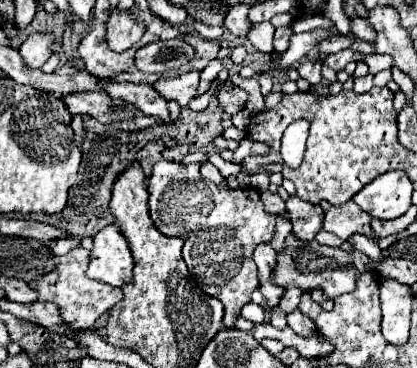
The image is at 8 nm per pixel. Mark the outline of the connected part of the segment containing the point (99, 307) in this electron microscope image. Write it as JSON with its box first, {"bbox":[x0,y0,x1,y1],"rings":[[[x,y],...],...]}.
{"bbox":[30,247,124,331],"rings":[[[78,247],[78,249],[70,251],[70,253],[64,255],[64,257],[56,257],[58,267],[56,267],[52,273],[48,273],[48,275],[44,275],[44,277],[40,277],[40,279],[36,279],[36,281],[30,283],[30,287],[32,287],[34,291],[38,291],[38,295],[40,295],[38,299],[40,299],[40,301],[56,303],[56,305],[60,307],[62,319],[64,319],[70,327],[82,329],[82,331],[92,329],[92,325],[124,297],[124,295],[122,295],[122,289],[110,287],[110,285],[106,285],[106,283],[88,279],[88,275],[86,275],[88,255],[90,255],[90,253],[88,253],[86,249]]]}

